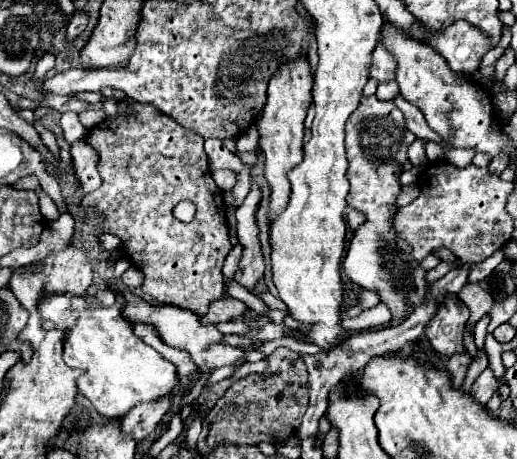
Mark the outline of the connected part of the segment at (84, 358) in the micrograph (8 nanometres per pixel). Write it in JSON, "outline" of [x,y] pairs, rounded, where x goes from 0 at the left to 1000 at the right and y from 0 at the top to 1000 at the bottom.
{"outline":[[[97,643],[85,647],[77,660],[81,682],[81,712],[85,717],[124,717],[124,786],[147,804],[159,804],[162,813],[151,826],[151,847],[162,865],[174,869],[174,878],[186,887],[186,895],[197,908],[209,913],[236,913],[255,887],[271,878],[294,878],[302,869],[325,865],[348,843],[348,826],[340,813],[340,795],[333,795],[325,782],[317,782],[298,756],[282,752],[271,734],[259,730],[255,708],[232,691],[232,664],[197,669],[178,643],[166,647],[166,673],[159,682],[139,682],[135,673],[135,643]]]}

